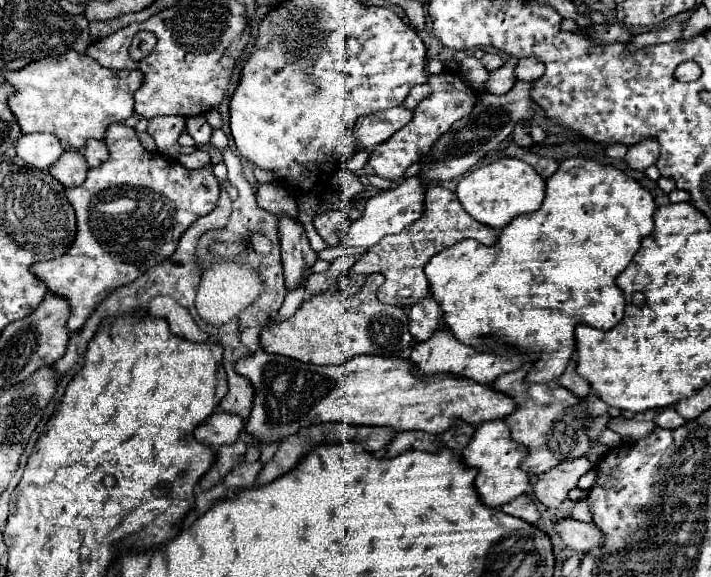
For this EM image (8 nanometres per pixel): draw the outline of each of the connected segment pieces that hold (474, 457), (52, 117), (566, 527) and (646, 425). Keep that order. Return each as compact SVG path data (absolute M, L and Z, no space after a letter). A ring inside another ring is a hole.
M499 419L487 421L477 427L473 439L463 449L461 459L467 467L473 467L479 471L475 479L475 487L483 505L501 507L525 493L525 489L529 487L529 475L523 469L519 469L519 463L525 455L527 455L527 449L523 449L523 445L515 445L515 441L507 437L507 425L503 425L503 421Z
M69 51L65 55L57 55L57 57L45 57L41 61L35 61L27 67L23 67L21 71L7 71L3 73L5 81L9 81L17 93L13 97L9 97L9 107L13 109L21 131L23 133L53 133L57 135L61 141L67 141L69 147L73 149L81 149L85 147L87 139L105 139L105 131L111 123L117 121L125 121L131 117L133 113L133 95L135 91L141 87L143 83L143 73L139 69L133 71L111 71L101 67L93 57L89 55L81 55L75 51Z
M559 519L555 523L555 531L561 537L561 541L575 553L585 553L587 549L595 549L595 545L599 545L601 541L601 533L599 529L595 529L593 523Z
M631 419L631 421L609 421L607 427L611 431L617 431L625 441L637 441L641 437L647 437L655 429L655 423Z

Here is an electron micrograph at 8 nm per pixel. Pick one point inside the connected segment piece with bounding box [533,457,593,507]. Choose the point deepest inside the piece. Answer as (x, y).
(551, 488)

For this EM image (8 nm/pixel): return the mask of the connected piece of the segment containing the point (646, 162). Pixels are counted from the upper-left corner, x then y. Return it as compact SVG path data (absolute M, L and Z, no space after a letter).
M647 139L641 141L639 145L629 147L625 155L625 163L635 171L645 171L647 167L655 165L657 159L659 159L659 145L655 143L655 139Z

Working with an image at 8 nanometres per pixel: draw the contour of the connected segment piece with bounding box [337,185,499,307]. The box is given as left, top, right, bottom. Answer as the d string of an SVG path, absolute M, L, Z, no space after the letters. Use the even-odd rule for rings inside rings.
M431 185L427 189L425 197L425 213L421 219L411 223L407 229L403 229L397 235L387 235L381 239L377 245L369 249L369 253L361 255L361 259L349 269L349 273L337 283L339 291L345 297L353 297L361 285L365 283L365 277L371 273L381 273L385 275L385 283L379 289L379 301L387 305L401 305L409 307L415 301L423 301L429 295L427 289L427 279L423 277L423 267L427 261L437 255L439 251L453 247L455 243L463 239L477 239L483 245L495 245L499 237L499 231L475 221L459 203L453 191L441 187L441 185Z

